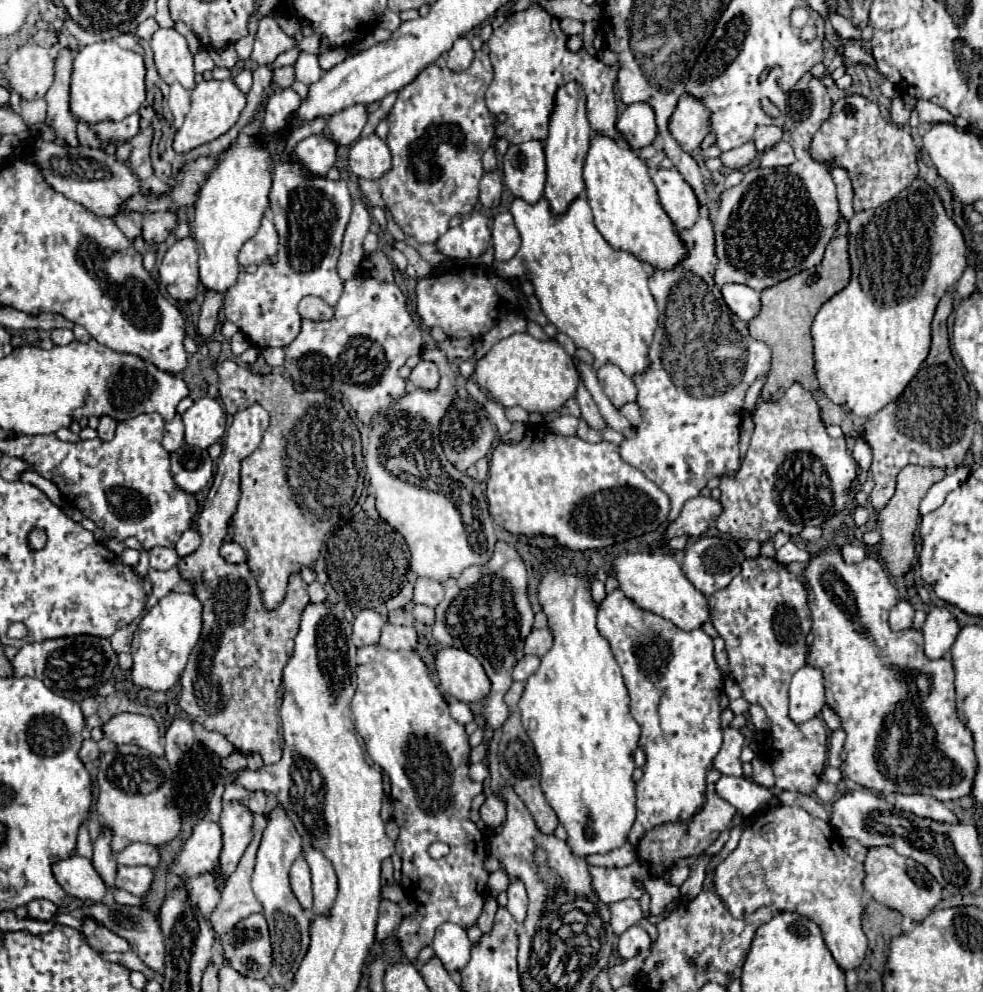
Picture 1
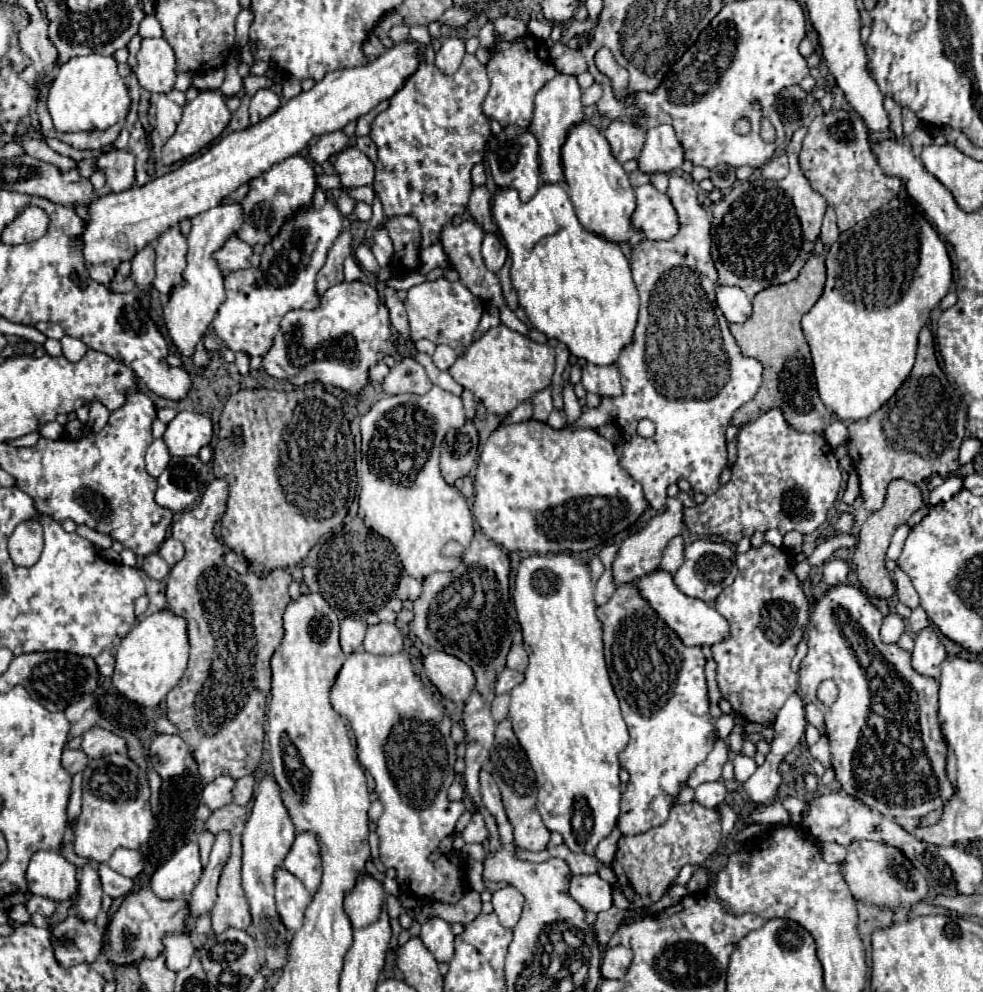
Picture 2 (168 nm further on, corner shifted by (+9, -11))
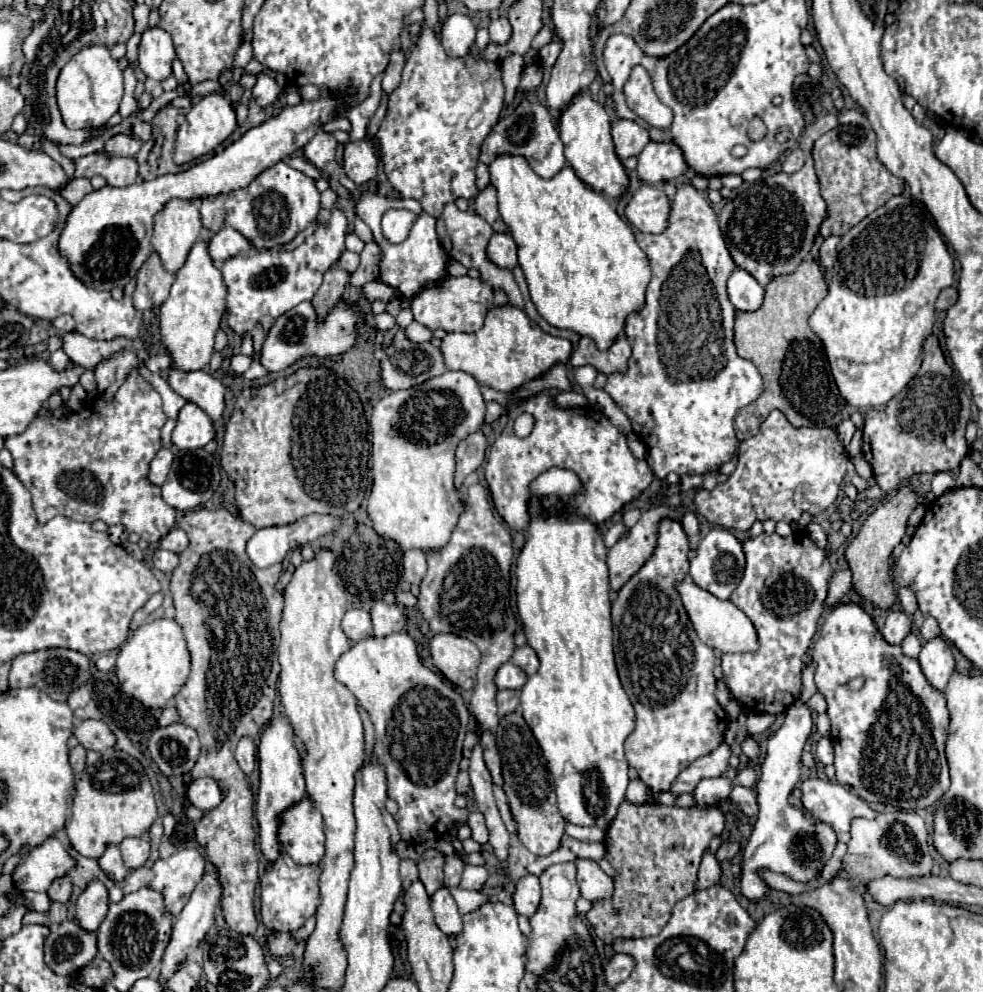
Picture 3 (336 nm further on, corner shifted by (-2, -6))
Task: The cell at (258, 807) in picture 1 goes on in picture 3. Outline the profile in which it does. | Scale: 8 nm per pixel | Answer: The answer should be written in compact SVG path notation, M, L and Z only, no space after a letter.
M243 736L237 744L235 758L237 758L237 762L239 762L239 766L245 774L251 774L253 768L255 768L255 752L257 752L255 742L249 736Z

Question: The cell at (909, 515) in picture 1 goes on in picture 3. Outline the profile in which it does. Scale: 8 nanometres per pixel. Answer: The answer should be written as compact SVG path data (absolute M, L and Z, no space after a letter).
M909 488L897 490L883 506L879 504L877 510L863 522L859 534L849 542L845 550L845 562L853 574L853 588L855 592L871 602L875 608L891 608L895 604L895 588L889 576L889 556L893 548L905 536L905 526L911 510L917 506L917 494Z

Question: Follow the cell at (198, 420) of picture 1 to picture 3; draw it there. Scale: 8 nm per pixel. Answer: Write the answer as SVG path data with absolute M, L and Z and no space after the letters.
M187 402L177 416L177 426L171 434L173 446L179 450L203 448L215 438L215 428L211 418L193 402Z

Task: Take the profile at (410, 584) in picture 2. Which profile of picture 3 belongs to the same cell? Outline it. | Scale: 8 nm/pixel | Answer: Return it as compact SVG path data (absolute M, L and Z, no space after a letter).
M405 550L403 552L403 578L409 584L419 584L425 576L427 560L421 550Z

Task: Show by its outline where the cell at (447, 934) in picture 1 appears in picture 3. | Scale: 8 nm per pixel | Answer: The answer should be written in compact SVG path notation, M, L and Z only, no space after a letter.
M439 888L433 892L431 896L431 908L435 914L435 922L437 926L445 932L445 934L459 934L461 932L461 914L457 910L457 904L449 892L449 888Z

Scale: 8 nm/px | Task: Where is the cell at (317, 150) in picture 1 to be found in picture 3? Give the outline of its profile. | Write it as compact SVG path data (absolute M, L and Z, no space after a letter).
M277 162L263 170L247 188L227 194L225 226L241 232L257 250L275 248L291 242L299 232L303 232L317 218L319 208L319 190L315 188L315 180L289 168L285 162Z

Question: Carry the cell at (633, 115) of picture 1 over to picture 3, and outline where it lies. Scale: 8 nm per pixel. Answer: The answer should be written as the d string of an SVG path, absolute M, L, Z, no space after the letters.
M617 120L613 124L611 136L613 136L613 144L615 144L615 154L619 160L637 156L649 142L647 130L633 120Z

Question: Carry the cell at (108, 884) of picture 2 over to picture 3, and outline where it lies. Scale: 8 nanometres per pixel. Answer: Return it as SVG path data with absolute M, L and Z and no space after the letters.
M107 844L103 856L101 856L97 862L99 862L101 870L107 874L107 878L113 880L113 882L121 882L121 880L127 876L127 872L129 872L129 870L125 868L123 860L121 860L119 846L115 846L115 844Z

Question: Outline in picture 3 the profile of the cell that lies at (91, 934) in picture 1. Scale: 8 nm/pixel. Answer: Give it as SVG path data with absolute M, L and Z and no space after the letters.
M63 922L45 940L45 964L61 976L75 974L97 956L95 934L81 930L75 922Z

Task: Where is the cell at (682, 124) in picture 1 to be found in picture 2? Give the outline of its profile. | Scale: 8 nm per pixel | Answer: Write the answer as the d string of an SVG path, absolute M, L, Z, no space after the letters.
M658 125L648 129L644 149L638 157L638 167L646 173L670 173L684 163L684 147L676 137L672 125Z

